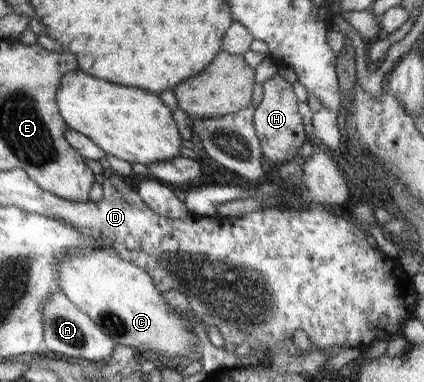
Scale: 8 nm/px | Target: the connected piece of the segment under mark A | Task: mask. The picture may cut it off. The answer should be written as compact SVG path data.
M63 291L54 292L50 299L44 302L42 317L43 331L45 331L42 352L53 350L53 352L59 352L65 356L77 356L77 358L81 358L81 364L104 363L109 360L116 343L80 308L77 308Z

